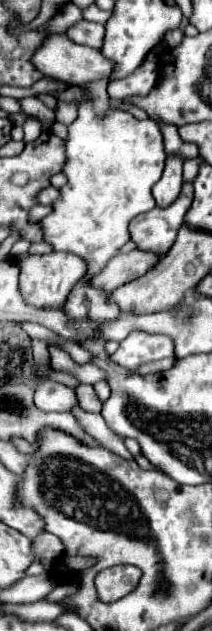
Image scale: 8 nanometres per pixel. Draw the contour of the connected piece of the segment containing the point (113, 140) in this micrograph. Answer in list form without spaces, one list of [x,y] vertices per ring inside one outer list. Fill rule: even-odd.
[[[90,82],[94,102],[80,106],[78,120],[68,128],[68,160],[64,164],[68,184],[60,188],[62,198],[52,204],[54,212],[40,222],[44,238],[54,250],[86,258],[86,274],[94,274],[94,270],[106,266],[130,240],[128,222],[156,206],[152,186],[160,180],[166,162],[158,124],[152,120],[136,120],[122,110],[110,110],[106,106],[106,84],[108,82]],[[98,114],[104,116],[98,118]]]

